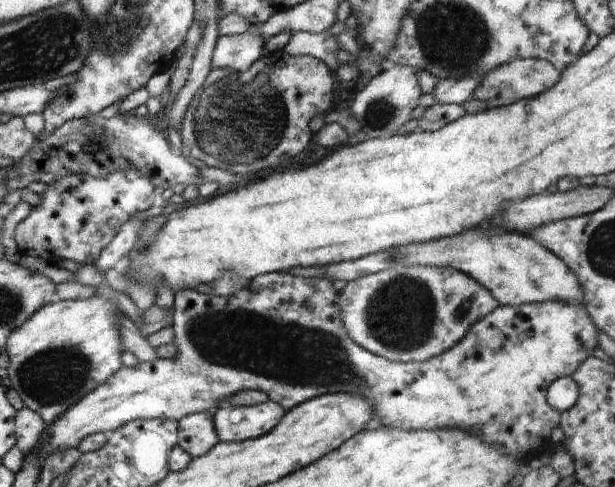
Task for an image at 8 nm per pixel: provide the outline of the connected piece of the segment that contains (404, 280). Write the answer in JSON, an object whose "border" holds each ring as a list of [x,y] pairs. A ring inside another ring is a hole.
{"border":[[[396,265],[351,281],[338,292],[336,305],[342,328],[350,340],[372,354],[396,362],[424,362],[456,346],[481,318],[491,314],[499,303],[476,280],[449,267]]]}

